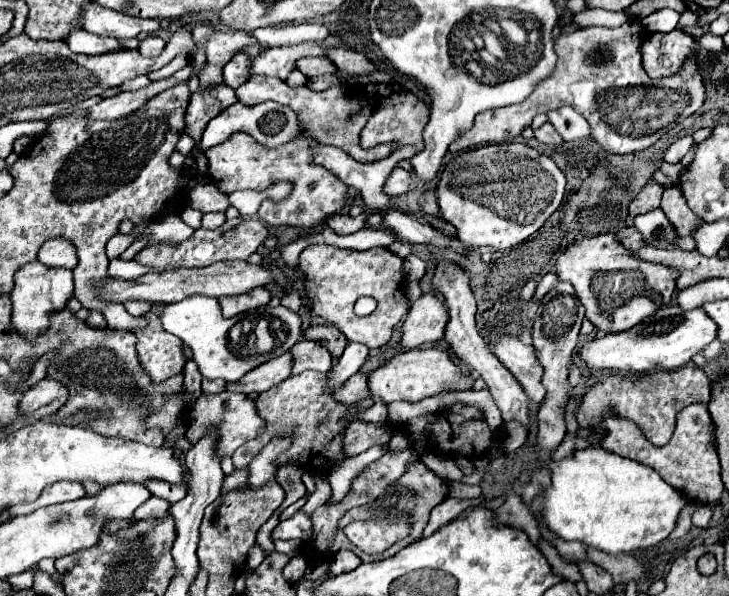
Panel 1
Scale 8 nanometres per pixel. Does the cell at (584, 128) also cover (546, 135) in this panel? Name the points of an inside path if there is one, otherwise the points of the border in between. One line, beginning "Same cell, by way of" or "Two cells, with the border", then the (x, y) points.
Two cells, with the border (548, 122), (550, 122), (554, 126), (554, 129), (556, 129), (556, 131), (560, 134), (560, 137), (562, 137), (563, 142)

